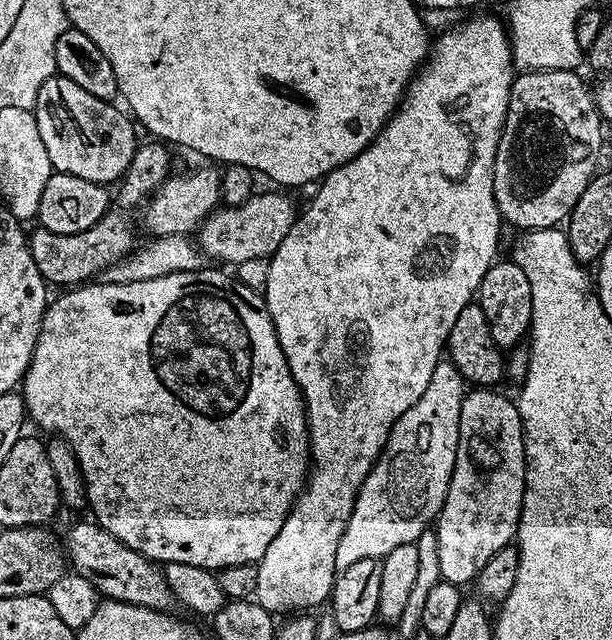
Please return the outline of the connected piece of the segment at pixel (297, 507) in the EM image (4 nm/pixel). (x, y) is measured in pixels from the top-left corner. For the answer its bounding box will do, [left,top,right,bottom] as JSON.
[256,16,516,614]

